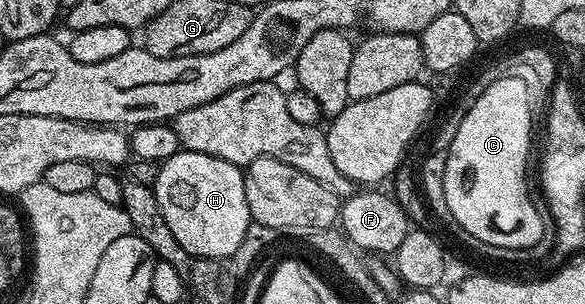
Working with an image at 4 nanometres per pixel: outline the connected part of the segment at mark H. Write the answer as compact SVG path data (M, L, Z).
M182 148L175 156L160 163L157 182L152 189L172 235L194 258L231 256L235 254L239 244L243 243L244 233L247 232L251 219L247 208L245 175L242 167L231 164L227 160L219 160L219 156L207 156L203 152L191 152Z

